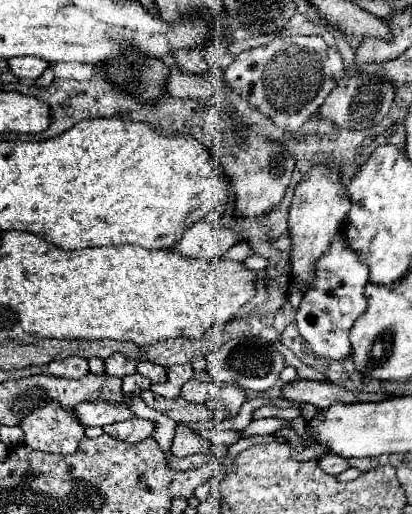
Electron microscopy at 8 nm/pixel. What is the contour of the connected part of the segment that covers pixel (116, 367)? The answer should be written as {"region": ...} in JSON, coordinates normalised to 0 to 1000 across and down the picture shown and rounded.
{"region":[[[272,687],[267,695],[252,698],[252,722],[257,730],[272,730],[272,733],[306,733],[306,730],[325,730],[330,726],[330,698],[320,695],[306,695],[296,687]]]}

